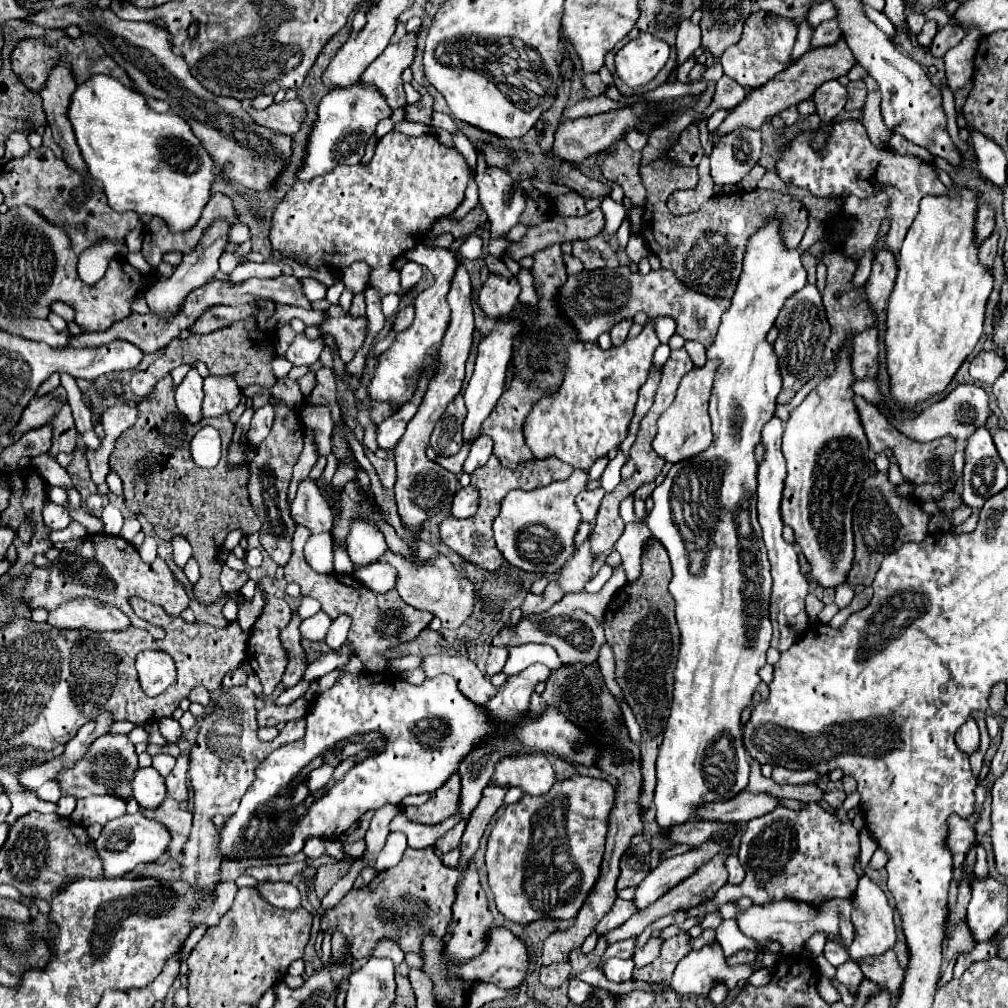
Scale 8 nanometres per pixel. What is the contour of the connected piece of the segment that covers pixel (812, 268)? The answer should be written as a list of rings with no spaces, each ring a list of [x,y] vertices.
[[[805,253],[805,255],[803,255],[803,267],[805,267],[805,271],[807,272],[807,282],[815,285],[817,257],[815,257],[815,255],[809,255],[809,253]]]

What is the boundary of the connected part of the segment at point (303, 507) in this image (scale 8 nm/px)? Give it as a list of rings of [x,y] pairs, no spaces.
[[[305,479],[299,485],[297,497],[291,505],[291,517],[297,525],[307,527],[311,533],[323,533],[333,529],[331,507],[311,479]]]

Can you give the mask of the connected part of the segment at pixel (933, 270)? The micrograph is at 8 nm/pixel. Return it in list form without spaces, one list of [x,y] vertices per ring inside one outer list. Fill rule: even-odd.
[[[961,189],[959,195],[925,195],[921,199],[921,207],[919,213],[913,221],[913,225],[907,231],[907,237],[901,245],[899,251],[899,271],[897,271],[897,279],[895,279],[895,287],[893,293],[889,297],[887,303],[887,333],[885,333],[885,345],[887,345],[887,367],[889,367],[889,375],[891,375],[891,393],[899,403],[905,405],[917,405],[921,401],[927,401],[931,395],[941,393],[953,379],[953,375],[957,373],[957,369],[961,367],[961,363],[965,361],[965,357],[975,349],[981,333],[983,333],[983,321],[985,321],[985,303],[993,291],[993,275],[983,275],[983,273],[993,273],[989,269],[985,269],[979,259],[977,259],[977,243],[975,243],[975,215],[977,215],[977,197],[979,193],[973,189]]]

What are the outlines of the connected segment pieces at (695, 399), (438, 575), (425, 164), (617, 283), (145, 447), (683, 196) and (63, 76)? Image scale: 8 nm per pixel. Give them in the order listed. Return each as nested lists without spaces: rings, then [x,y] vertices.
[[[707,361],[705,367],[699,367],[687,373],[679,383],[673,405],[659,417],[659,431],[651,447],[667,463],[677,463],[677,461],[695,457],[697,453],[705,451],[711,445],[713,435],[711,435],[711,419],[707,413],[707,405],[713,389],[715,369],[717,369],[717,361]]]
[[[385,551],[385,557],[381,561],[391,563],[399,571],[397,593],[401,595],[401,599],[415,609],[425,609],[425,611],[433,613],[435,617],[439,617],[441,625],[445,629],[461,627],[467,621],[467,617],[471,615],[473,605],[475,605],[475,595],[477,595],[475,585],[447,557],[441,555],[433,561],[425,561],[425,565],[417,565],[417,563],[407,563],[403,557],[393,555],[391,551]]]
[[[391,131],[387,133],[375,147],[375,155],[371,159],[369,165],[337,165],[337,169],[333,169],[333,173],[325,173],[321,177],[315,177],[311,181],[297,181],[293,185],[293,189],[287,193],[287,197],[277,205],[275,209],[275,215],[273,215],[273,227],[271,227],[271,245],[273,249],[277,251],[293,251],[293,253],[307,253],[307,267],[313,267],[313,269],[319,269],[319,267],[331,267],[331,269],[345,269],[349,267],[351,263],[355,261],[365,261],[369,267],[371,267],[371,287],[375,287],[381,297],[389,295],[389,293],[399,293],[399,273],[393,269],[393,261],[397,257],[401,257],[405,251],[413,249],[419,245],[419,241],[423,241],[427,237],[427,233],[431,231],[433,223],[439,219],[439,217],[445,217],[445,215],[451,215],[463,201],[463,193],[467,189],[467,181],[469,177],[473,177],[475,173],[469,169],[469,165],[465,163],[463,155],[457,151],[457,149],[449,149],[445,145],[441,145],[435,135],[427,133],[427,135],[419,135],[419,137],[409,137],[409,135],[403,135],[399,131]]]
[[[629,267],[617,269],[597,269],[597,271],[581,271],[577,275],[567,275],[567,281],[559,287],[555,295],[555,303],[561,315],[573,325],[579,341],[597,341],[597,337],[609,331],[617,321],[631,319],[635,313],[645,311],[649,319],[669,315],[677,323],[677,333],[683,339],[699,341],[709,347],[715,341],[715,333],[721,321],[721,313],[729,307],[727,299],[709,297],[685,287],[669,269],[649,271],[641,275],[633,273]]]
[[[167,375],[155,385],[153,395],[141,401],[137,423],[119,435],[109,465],[123,481],[123,497],[131,513],[143,515],[153,525],[155,535],[163,541],[171,541],[177,535],[189,541],[191,557],[199,563],[201,571],[201,579],[193,589],[195,599],[201,605],[211,605],[225,597],[219,585],[221,565],[217,565],[215,553],[223,547],[229,531],[241,529],[243,533],[251,535],[261,529],[261,521],[253,513],[249,493],[245,489],[249,479],[247,465],[229,469],[225,457],[221,457],[221,461],[213,469],[201,469],[193,463],[189,443],[193,435],[205,425],[221,431],[225,451],[233,435],[229,417],[221,415],[213,419],[201,419],[201,423],[197,425],[185,425],[175,407],[171,375]]]
[[[703,157],[699,163],[699,183],[695,189],[673,191],[667,199],[667,207],[673,215],[687,215],[697,211],[705,201],[713,197],[713,179],[709,173],[709,159]]]
[[[57,65],[57,69],[53,69],[45,89],[41,91],[41,99],[43,99],[43,111],[47,115],[47,123],[53,131],[53,139],[63,149],[65,163],[73,171],[77,169],[77,173],[87,175],[85,161],[77,149],[75,133],[73,133],[71,121],[67,117],[67,109],[69,109],[73,91],[75,91],[75,79],[71,75],[69,65]]]

